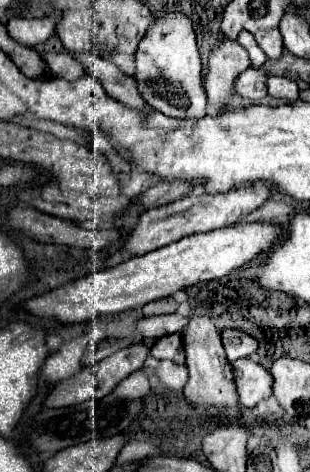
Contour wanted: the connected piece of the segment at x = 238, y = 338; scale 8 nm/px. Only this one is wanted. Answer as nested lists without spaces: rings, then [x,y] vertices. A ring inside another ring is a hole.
[[[236,329],[224,331],[222,333],[222,343],[224,343],[226,355],[228,355],[230,361],[250,357],[258,351],[258,341],[252,335],[248,335],[244,331],[236,331]]]

